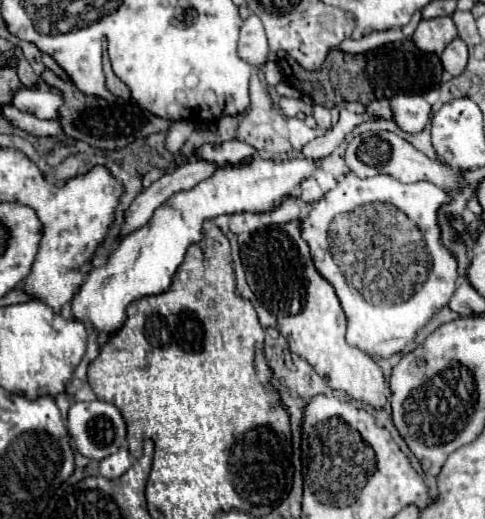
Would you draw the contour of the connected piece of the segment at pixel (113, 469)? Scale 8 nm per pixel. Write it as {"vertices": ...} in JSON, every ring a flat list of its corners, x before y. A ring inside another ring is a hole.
{"vertices":[[119,449,117,453,105,457,101,461,101,467,99,467,99,473,107,479,117,479,121,477,127,469,131,467,131,459,129,459,129,451,127,449]]}

